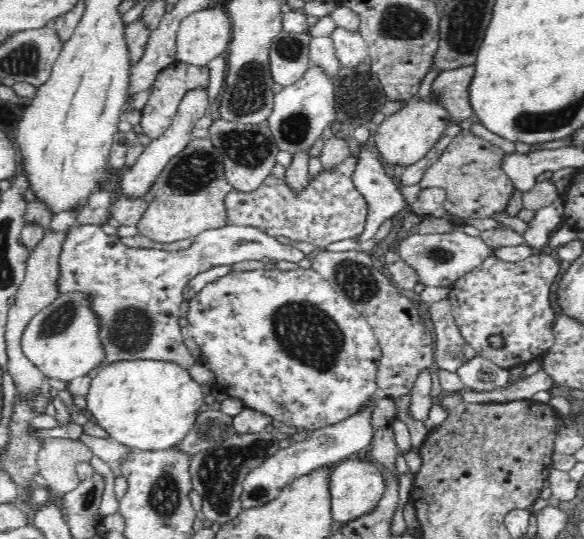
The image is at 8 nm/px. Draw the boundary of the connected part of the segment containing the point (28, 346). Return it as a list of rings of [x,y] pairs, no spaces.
[[[85,294],[59,295],[35,314],[21,331],[19,351],[47,383],[54,379],[69,382],[75,377],[86,376],[88,370],[103,358],[100,339],[97,338],[98,320],[89,311]]]

